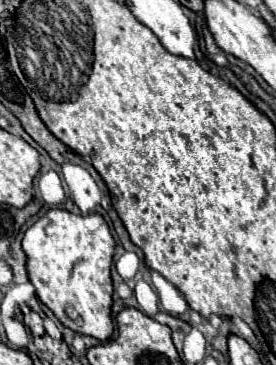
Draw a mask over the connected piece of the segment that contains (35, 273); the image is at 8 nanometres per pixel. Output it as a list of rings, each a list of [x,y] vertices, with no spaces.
[[[49,209],[41,219],[37,219],[23,235],[21,247],[27,257],[27,275],[29,281],[37,289],[37,297],[43,305],[47,305],[53,315],[69,329],[81,335],[95,337],[99,341],[105,341],[113,333],[113,319],[111,319],[111,295],[113,295],[113,283],[111,283],[111,263],[113,263],[113,251],[115,241],[109,231],[107,221],[99,213],[91,215],[73,215],[67,209]]]

